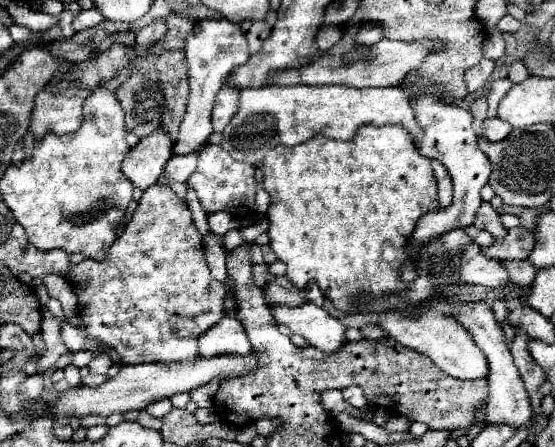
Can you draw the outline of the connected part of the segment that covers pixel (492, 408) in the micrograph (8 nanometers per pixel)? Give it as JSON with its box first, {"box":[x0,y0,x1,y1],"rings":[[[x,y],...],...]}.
{"box":[457,302,533,430],"rings":[[[471,302],[471,304],[461,304],[461,312],[457,316],[457,322],[471,334],[471,338],[475,340],[475,344],[485,352],[487,360],[489,360],[489,398],[487,398],[487,418],[485,424],[509,424],[515,430],[527,426],[531,422],[533,410],[527,398],[527,392],[521,384],[521,376],[519,370],[513,364],[509,346],[505,344],[505,336],[503,336],[503,328],[497,322],[493,310],[485,304],[485,302]]]}

